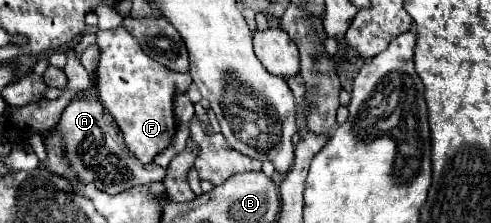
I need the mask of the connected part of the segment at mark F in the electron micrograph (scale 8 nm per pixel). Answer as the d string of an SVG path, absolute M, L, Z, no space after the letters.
M123 27L97 31L97 45L101 61L97 67L97 91L107 113L115 117L123 139L135 157L151 163L157 153L171 145L177 123L173 117L173 97L177 91L187 91L191 85L189 73L173 73L161 63L153 61L139 45L139 41Z

